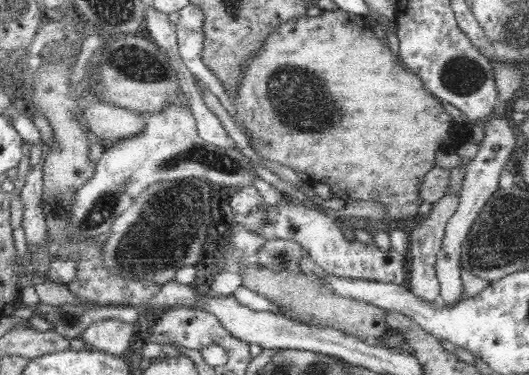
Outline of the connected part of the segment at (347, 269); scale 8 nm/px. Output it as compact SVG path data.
M281 201L279 206L267 206L264 209L251 211L238 221L239 226L257 232L267 241L277 239L297 241L306 250L307 257L317 264L317 269L328 275L341 279L407 284L409 268L405 265L405 260L408 258L392 248L383 251L375 244L345 238L334 218L313 207L301 203L286 204Z

